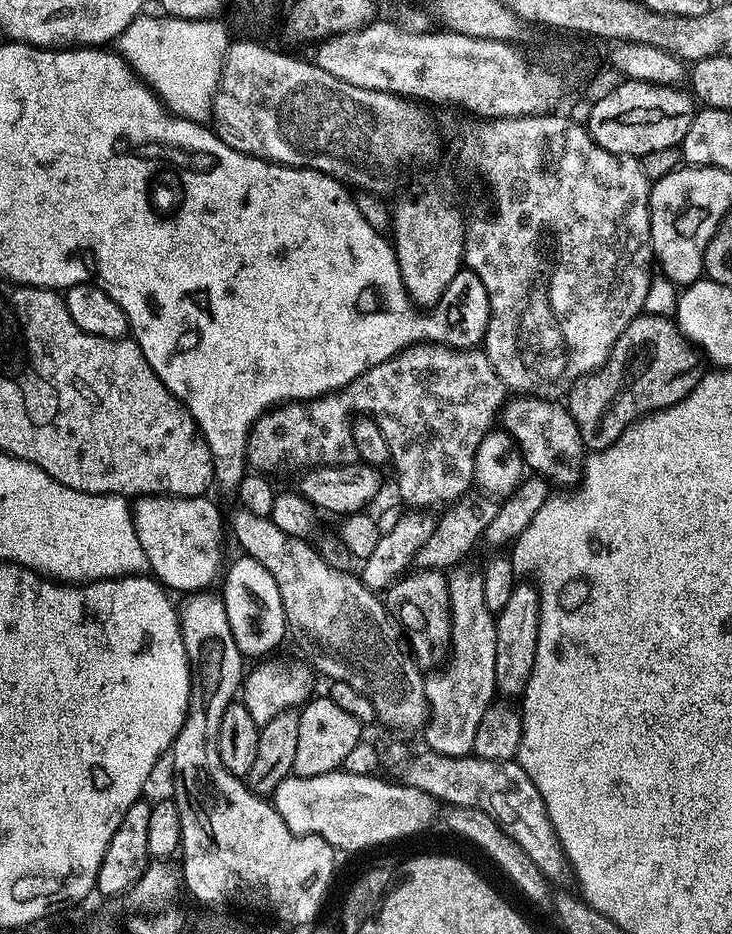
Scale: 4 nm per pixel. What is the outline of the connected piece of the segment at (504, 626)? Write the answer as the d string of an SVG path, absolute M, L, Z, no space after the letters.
M517 583L510 594L506 606L496 616L496 687L501 693L523 693L530 682L530 674L534 670L534 658L538 650L538 630L540 629L540 593L537 585Z

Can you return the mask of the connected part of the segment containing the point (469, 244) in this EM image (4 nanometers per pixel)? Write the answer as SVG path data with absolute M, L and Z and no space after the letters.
M554 115L524 116L520 136L516 136L516 140L508 136L508 156L504 156L504 168L516 168L516 180L512 180L512 184L496 184L495 190L500 192L500 200L504 200L504 212L508 212L508 216L504 216L500 224L484 224L484 228L476 228L476 232L466 232L464 264L482 280L489 295L488 329L485 330L482 351L493 364L493 370L502 378L505 389L512 391L513 388L513 393L531 394L539 400L559 401L580 377L595 372L608 361L614 342L618 342L633 318L644 312L646 290L654 275L654 257L648 217L650 179L644 173L641 161L634 156L615 156L592 141L583 123L575 124L564 116Z

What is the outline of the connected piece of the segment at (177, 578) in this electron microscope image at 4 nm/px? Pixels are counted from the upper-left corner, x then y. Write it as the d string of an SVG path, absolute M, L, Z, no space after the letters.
M207 495L141 496L132 510L138 542L142 542L142 550L146 550L151 575L183 594L199 594L211 589L225 563L226 524L220 521L219 506L208 499Z

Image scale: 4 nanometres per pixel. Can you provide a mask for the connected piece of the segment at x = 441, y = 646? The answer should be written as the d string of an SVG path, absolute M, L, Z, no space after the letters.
M412 570L399 577L387 589L386 600L391 615L406 633L412 655L421 665L427 666L435 656L443 657L449 651L452 643L452 603L448 597L448 576L443 571L417 571Z

